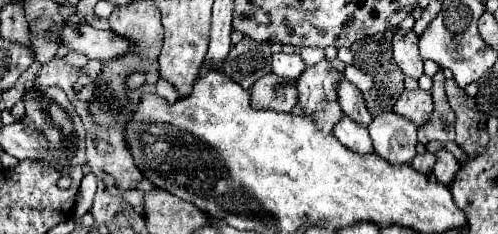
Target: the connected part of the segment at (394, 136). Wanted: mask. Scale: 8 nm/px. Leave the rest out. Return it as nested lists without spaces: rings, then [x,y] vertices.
[[[381,112],[377,116],[373,116],[373,122],[367,126],[371,140],[373,140],[373,148],[375,152],[385,158],[391,164],[407,164],[413,160],[415,146],[417,146],[417,126],[413,126],[407,118],[397,116],[395,112]]]

